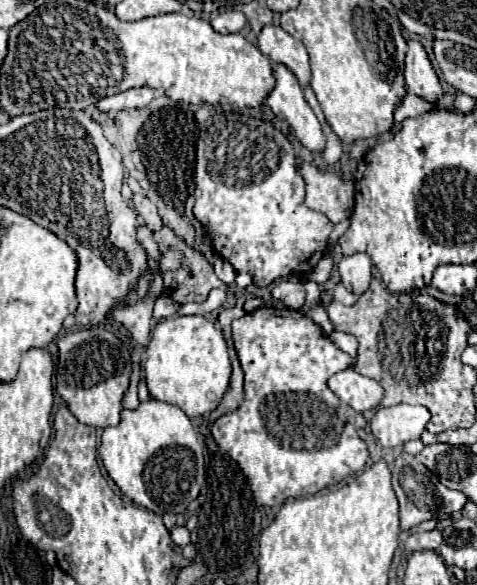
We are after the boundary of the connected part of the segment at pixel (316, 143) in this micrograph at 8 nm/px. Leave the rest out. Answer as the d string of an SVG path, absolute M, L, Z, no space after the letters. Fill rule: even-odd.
M283 64L273 66L273 76L275 76L275 88L269 92L265 100L267 106L273 110L277 118L287 122L295 130L297 140L305 148L321 152L325 148L325 134L313 110L303 98L299 80Z

